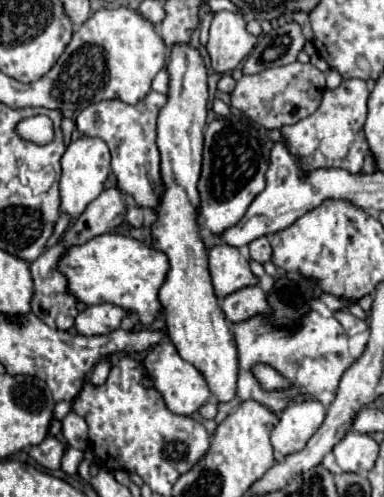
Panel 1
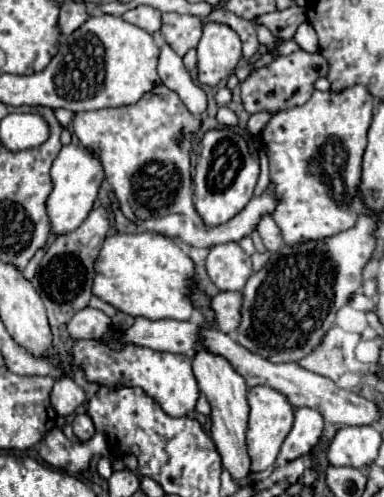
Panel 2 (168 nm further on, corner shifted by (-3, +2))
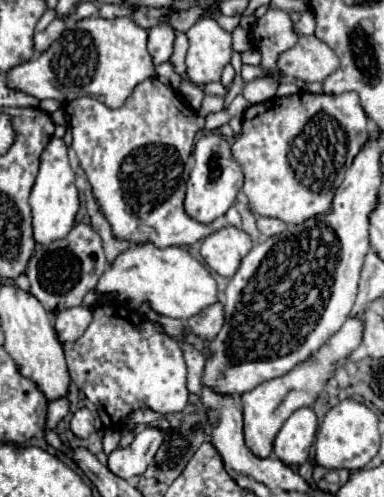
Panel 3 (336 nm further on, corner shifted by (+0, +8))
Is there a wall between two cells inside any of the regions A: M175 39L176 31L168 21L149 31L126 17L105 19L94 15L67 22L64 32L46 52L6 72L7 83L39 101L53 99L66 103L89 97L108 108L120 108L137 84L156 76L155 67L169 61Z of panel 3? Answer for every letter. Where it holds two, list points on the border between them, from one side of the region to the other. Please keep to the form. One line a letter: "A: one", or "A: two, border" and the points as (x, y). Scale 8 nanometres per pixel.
A: two, border (148, 31), (147, 50), (154, 67)

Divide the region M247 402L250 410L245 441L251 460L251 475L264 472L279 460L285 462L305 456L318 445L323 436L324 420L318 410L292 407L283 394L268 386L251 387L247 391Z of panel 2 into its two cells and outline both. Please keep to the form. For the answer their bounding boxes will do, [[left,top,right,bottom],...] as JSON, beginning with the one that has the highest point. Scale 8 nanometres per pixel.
[[246,386,294,474],[278,408,324,462]]

